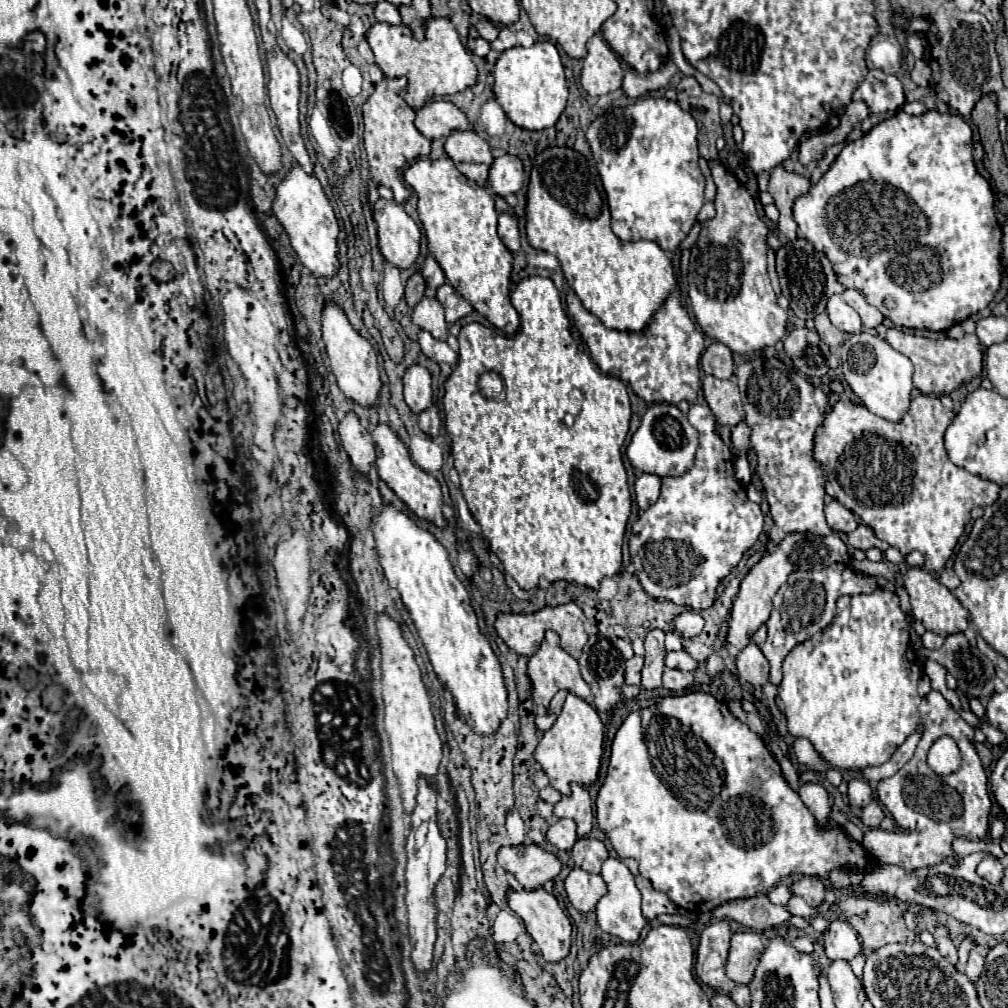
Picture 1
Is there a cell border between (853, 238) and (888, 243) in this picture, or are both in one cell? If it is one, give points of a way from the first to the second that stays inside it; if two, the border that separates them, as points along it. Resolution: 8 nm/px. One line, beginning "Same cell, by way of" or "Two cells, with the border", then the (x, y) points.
Same cell, by way of (874, 227)

